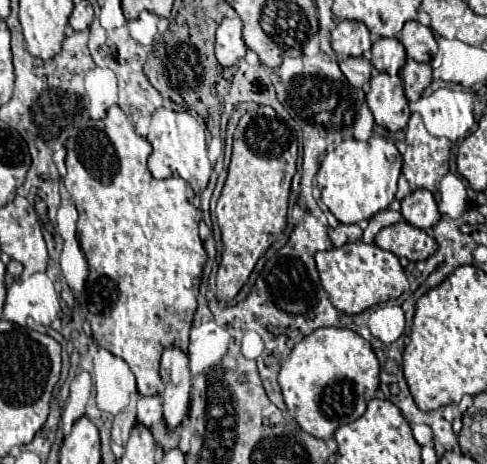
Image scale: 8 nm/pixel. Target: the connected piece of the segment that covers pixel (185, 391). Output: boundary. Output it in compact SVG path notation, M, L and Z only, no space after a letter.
M165 350L161 358L159 376L165 384L163 392L163 420L169 430L181 426L183 418L189 412L189 392L191 392L191 374L189 358L181 350Z

